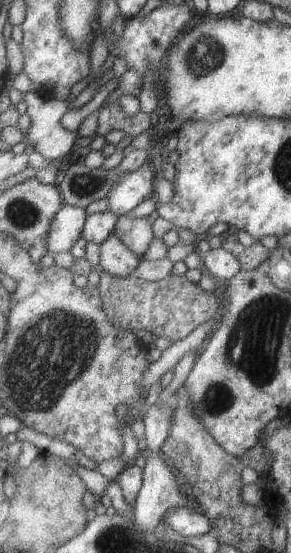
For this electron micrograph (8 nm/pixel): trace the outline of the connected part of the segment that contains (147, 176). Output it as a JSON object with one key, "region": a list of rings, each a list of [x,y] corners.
{"region":[[[151,158],[133,173],[121,174],[116,171],[111,173],[113,178],[118,179],[118,183],[111,184],[111,191],[107,194],[107,210],[116,216],[123,216],[144,199],[153,200],[154,173]]]}

